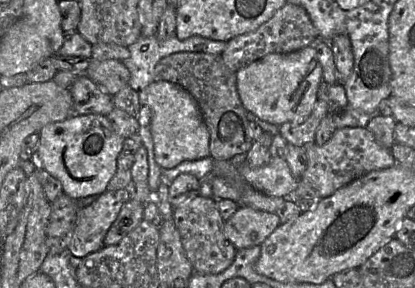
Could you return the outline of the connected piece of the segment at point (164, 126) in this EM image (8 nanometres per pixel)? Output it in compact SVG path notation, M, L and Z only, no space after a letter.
M153 81L146 88L146 99L151 112L150 132L154 158L162 170L172 169L185 161L210 156L209 131L198 104L190 93L170 82Z

